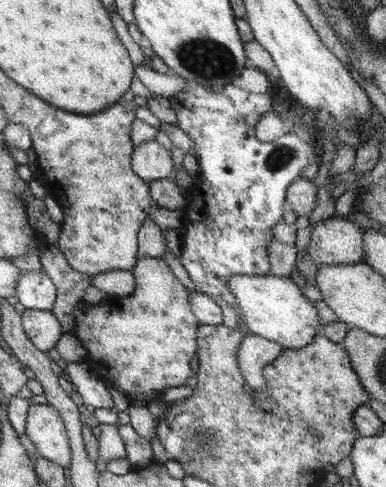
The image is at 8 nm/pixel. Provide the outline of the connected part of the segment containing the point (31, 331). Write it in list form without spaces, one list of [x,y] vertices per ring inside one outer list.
[[[26,309],[22,313],[22,324],[27,337],[33,342],[33,345],[46,353],[56,347],[59,338],[64,334],[61,323],[51,313],[51,310]]]

